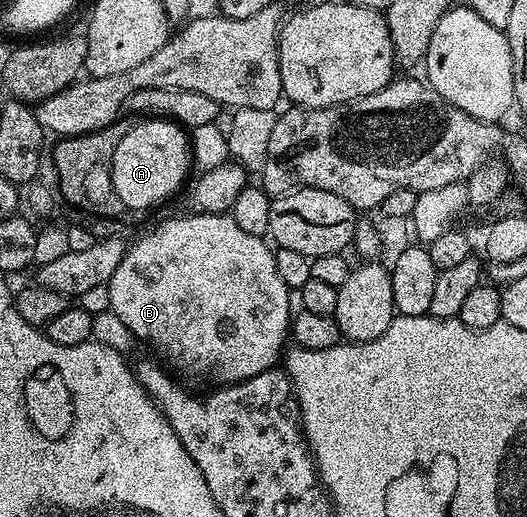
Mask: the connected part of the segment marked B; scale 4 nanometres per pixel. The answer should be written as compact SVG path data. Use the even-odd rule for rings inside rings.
M187 211L184 217L171 217L168 221L160 223L156 229L148 231L144 237L139 237L128 244L127 254L117 263L117 271L113 271L111 280L106 284L109 291L109 303L111 312L117 315L124 323L127 330L136 339L143 339L150 343L155 349L155 354L174 374L186 384L207 385L203 387L222 387L231 385L253 375L261 374L265 370L278 364L277 359L281 357L282 351L287 343L290 330L290 319L293 315L293 293L287 284L281 279L277 271L277 263L272 246L266 240L257 235L249 235L249 231L241 231L237 223L227 213L201 213L198 211Z

